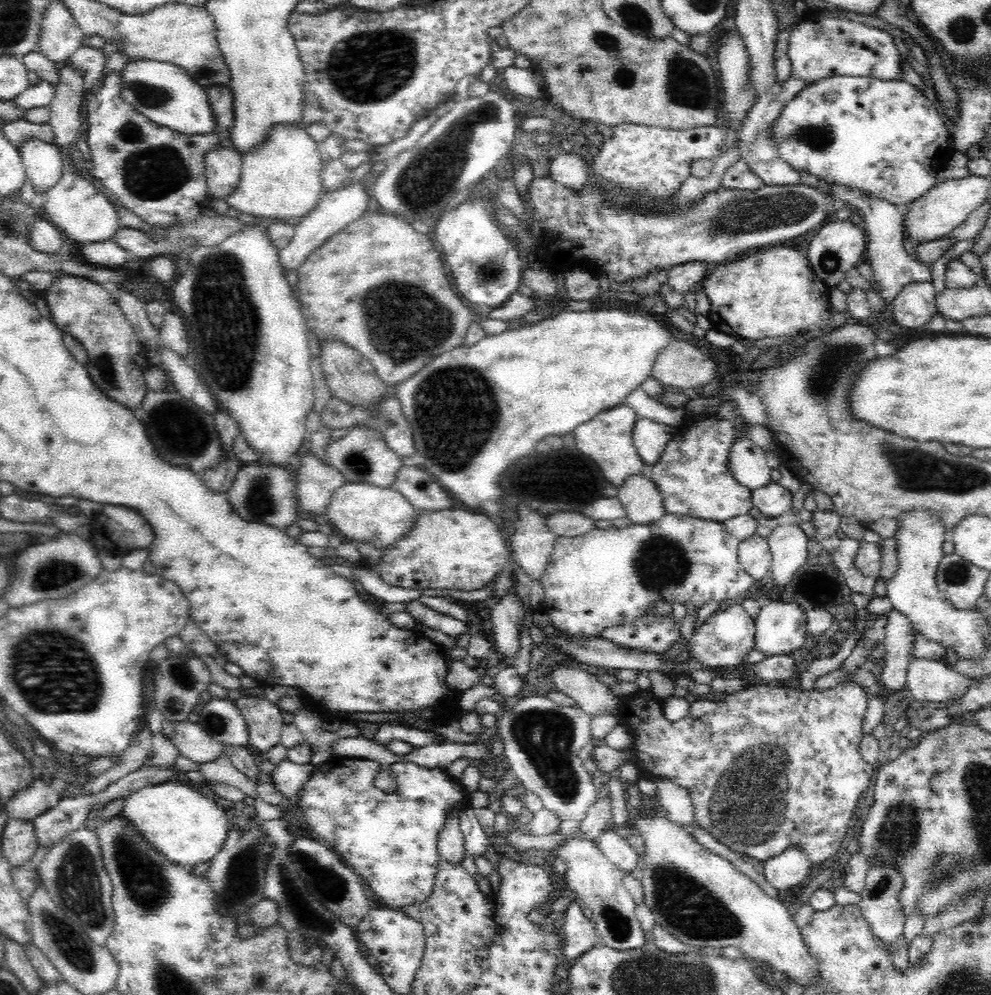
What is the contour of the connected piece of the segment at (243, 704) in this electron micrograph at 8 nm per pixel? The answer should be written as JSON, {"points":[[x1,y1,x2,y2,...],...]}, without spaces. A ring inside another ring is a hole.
{"points":[[244,692,242,696,233,701,236,708,242,713,248,728,248,743,262,752,270,750,272,746,280,743,284,726,281,710,265,697,256,697,252,692]]}

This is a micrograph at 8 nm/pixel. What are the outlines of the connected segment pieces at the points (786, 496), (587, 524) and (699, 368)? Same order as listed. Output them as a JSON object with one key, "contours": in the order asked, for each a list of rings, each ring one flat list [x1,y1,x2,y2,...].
{"contours":[[[772,481,768,486,752,491,751,500,768,518,775,518,792,509,793,494,778,481]],[[552,512,546,516,546,525,559,537,582,536,596,529,595,520,582,512]],[[688,341,670,342,656,358,651,376,676,390,705,387,718,374,719,364]]]}

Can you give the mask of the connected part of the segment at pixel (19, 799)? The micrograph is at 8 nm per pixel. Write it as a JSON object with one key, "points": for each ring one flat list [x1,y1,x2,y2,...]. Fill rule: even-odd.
{"points":[[42,776,34,778,34,782,22,790,18,790,8,804,6,813,9,818,34,820,40,814,54,808,64,795,58,794,52,786,43,781]]}

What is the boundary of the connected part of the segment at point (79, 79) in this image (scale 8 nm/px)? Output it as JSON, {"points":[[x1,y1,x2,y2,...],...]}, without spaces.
{"points":[[71,64,60,68,58,75,60,80,56,86,55,97,49,104,51,112,48,123,54,132,53,144,70,154,70,150,76,146,82,126,80,111,86,97,84,77]]}

